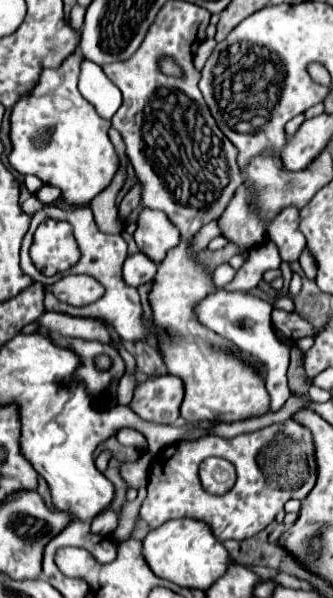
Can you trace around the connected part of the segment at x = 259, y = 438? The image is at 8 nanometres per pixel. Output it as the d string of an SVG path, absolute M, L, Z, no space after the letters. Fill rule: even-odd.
M287 420L287 422L281 422L281 424L271 424L271 426L265 426L257 432L239 434L235 438L221 438L221 436L209 434L209 436L195 438L195 440L175 442L175 444L169 444L167 448L159 450L155 454L155 458L151 460L149 474L151 476L149 476L149 484L147 484L147 498L141 504L139 518L145 520L151 530L159 528L167 520L193 518L193 520L201 520L201 522L209 524L209 528L213 530L213 534L221 542L225 542L225 540L245 540L245 538L255 536L263 528L267 528L275 520L277 512L283 510L287 500L291 500L291 498L303 500L311 492L311 488L315 486L315 480L317 480L315 444L313 444L311 430L297 424L295 420ZM209 456L225 458L227 462L231 462L235 466L237 482L223 496L209 494L199 480L199 466Z

